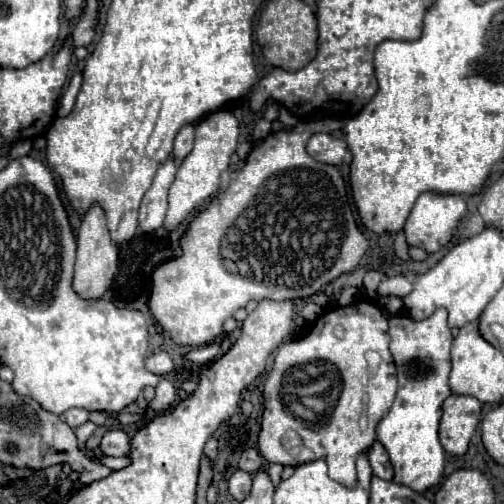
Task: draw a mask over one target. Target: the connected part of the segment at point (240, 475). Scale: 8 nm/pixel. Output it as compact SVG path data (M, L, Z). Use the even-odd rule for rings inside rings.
M235 470L233 476L229 478L229 492L235 500L243 500L249 490L251 490L251 482L253 482L253 474L245 472L245 470Z

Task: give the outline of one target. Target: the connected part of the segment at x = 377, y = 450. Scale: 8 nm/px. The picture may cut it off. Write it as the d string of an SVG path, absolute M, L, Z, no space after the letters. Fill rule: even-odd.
M375 440L369 448L369 464L371 464L371 470L375 476L383 478L383 480L391 480L393 478L393 468L389 464L389 456L383 448L383 444L379 440Z

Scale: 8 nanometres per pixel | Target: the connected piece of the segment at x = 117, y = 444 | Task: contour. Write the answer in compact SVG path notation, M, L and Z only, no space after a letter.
M111 430L101 440L101 450L105 456L127 456L131 442L129 434L123 430Z

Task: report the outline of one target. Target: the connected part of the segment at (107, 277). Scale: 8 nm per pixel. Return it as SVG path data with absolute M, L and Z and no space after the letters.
M93 206L81 222L79 236L77 236L77 260L75 260L75 274L73 274L73 290L83 300L99 300L105 290L111 286L115 272L117 272L117 246L113 244L105 214L99 206Z

